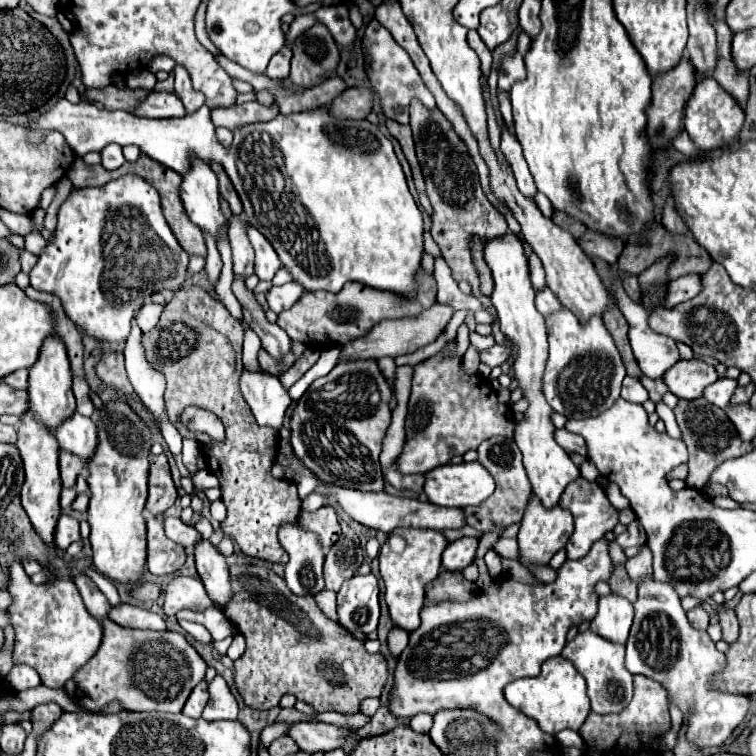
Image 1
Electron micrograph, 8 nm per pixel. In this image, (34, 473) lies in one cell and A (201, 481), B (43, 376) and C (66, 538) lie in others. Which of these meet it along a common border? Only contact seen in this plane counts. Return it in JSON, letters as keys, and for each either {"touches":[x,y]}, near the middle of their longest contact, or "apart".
{"A":"apart","B":{"touches":[39,420]},"C":{"touches":[54,530]}}

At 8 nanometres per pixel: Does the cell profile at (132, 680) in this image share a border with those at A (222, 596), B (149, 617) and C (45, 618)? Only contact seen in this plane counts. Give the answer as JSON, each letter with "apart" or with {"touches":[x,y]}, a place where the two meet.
{"A":"apart","B":{"touches":[134,628]},"C":{"touches":[95,652]}}

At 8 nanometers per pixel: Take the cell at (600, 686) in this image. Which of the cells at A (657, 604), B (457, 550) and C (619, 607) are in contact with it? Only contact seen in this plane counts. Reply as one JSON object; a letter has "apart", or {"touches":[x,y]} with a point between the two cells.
{"A":{"touches":[624,662]},"B":"apart","C":{"touches":[606,638]}}

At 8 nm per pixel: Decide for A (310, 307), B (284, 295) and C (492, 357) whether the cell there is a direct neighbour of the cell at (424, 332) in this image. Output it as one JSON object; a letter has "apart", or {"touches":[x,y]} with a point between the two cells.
{"A":{"touches":[389,318]},"B":"apart","C":"apart"}

